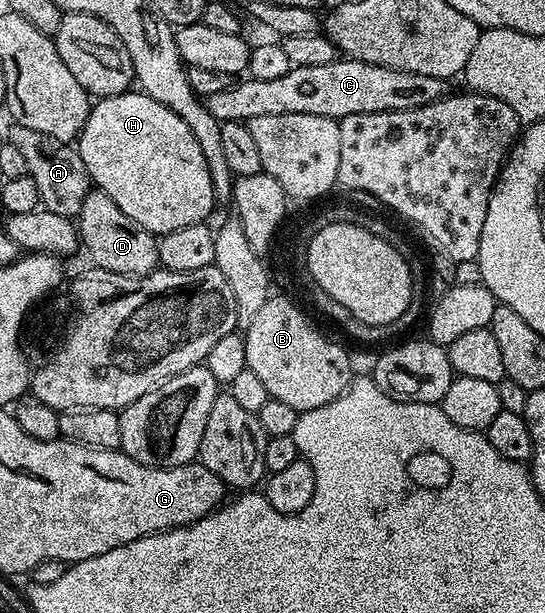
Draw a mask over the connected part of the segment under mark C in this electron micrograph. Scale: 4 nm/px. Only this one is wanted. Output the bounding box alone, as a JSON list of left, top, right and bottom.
[205,57,447,123]

